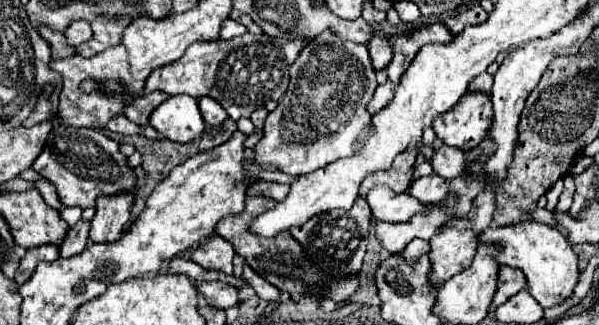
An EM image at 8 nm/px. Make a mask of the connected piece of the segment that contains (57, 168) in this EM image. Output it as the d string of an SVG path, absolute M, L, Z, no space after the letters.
M57 124L49 132L49 138L41 154L33 162L33 170L45 180L55 184L61 204L93 208L95 200L103 194L121 194L125 190L137 188L137 174L125 162L119 152L119 144L93 128L73 128Z

